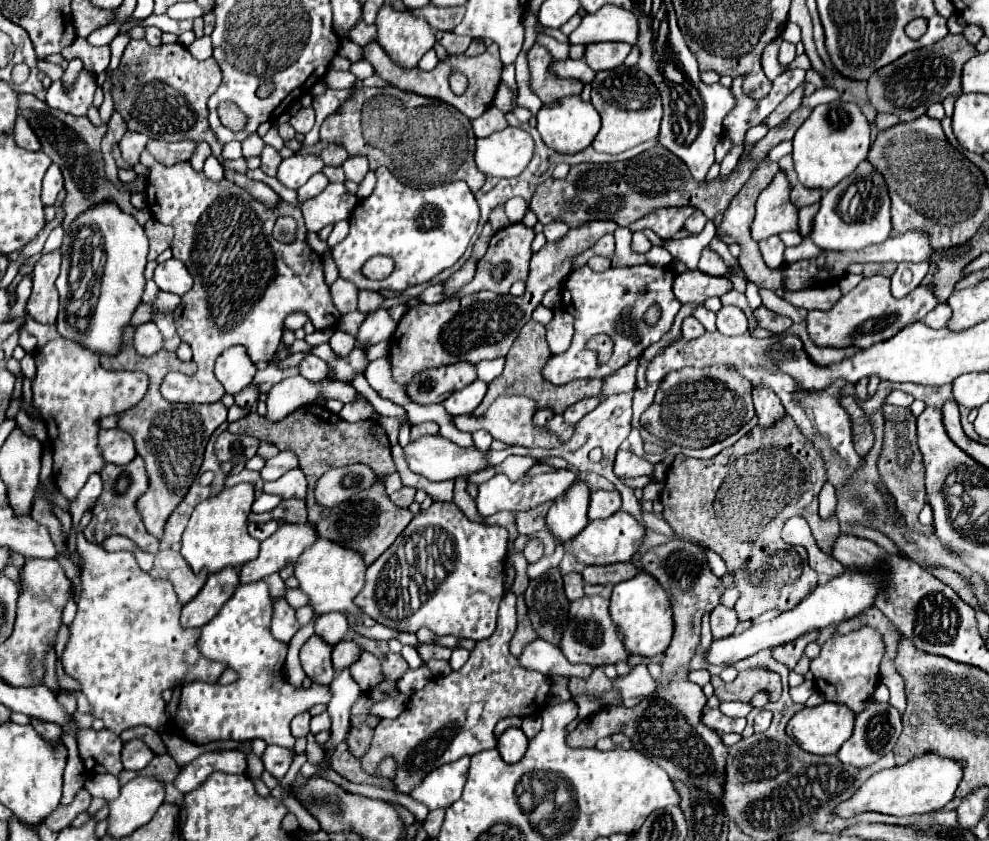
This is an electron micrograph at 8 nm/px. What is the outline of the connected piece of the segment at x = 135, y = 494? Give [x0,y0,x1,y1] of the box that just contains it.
[84,455,158,553]

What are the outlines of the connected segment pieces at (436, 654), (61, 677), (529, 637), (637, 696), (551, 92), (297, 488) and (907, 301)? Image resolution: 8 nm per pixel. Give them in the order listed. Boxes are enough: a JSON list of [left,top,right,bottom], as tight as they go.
[[418,645,452,663],[56,659,78,691],[510,595,538,655],[614,665,656,707],[528,45,584,105],[264,467,306,499],[806,275,936,347]]

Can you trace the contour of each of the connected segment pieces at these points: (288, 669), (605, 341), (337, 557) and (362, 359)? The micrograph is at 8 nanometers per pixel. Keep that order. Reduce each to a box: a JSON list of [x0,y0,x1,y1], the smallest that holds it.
[[284,621,314,687],[585,334,613,364],[294,539,366,629],[312,343,368,381]]

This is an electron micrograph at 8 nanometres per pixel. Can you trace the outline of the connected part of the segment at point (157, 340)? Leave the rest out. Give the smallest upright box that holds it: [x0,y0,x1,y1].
[134,321,162,355]

